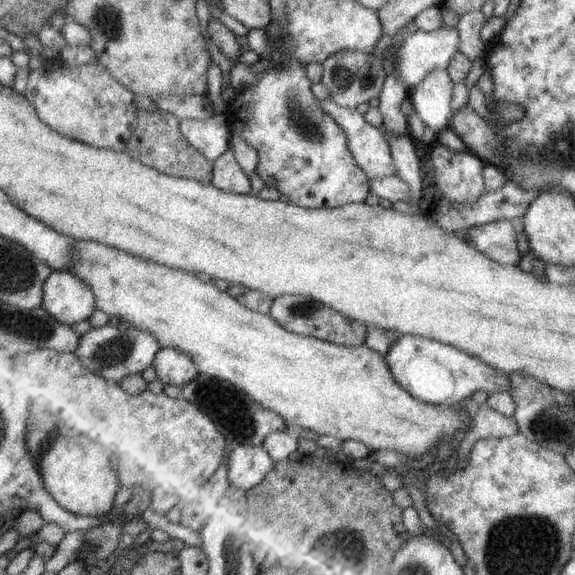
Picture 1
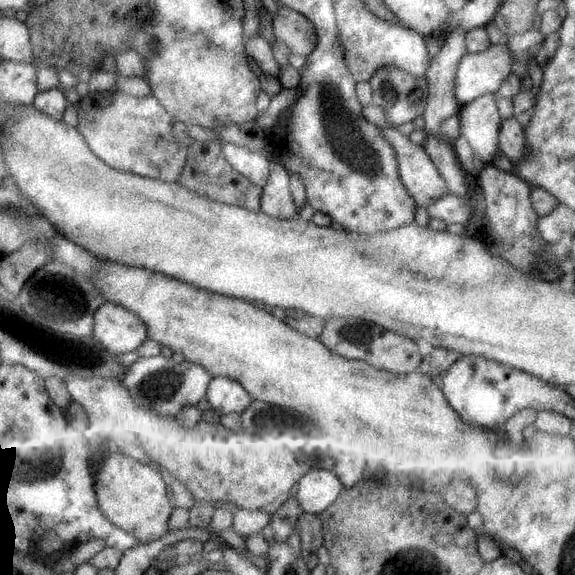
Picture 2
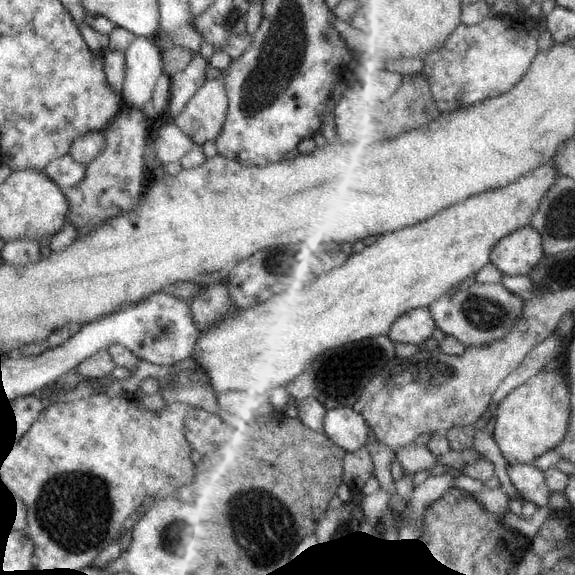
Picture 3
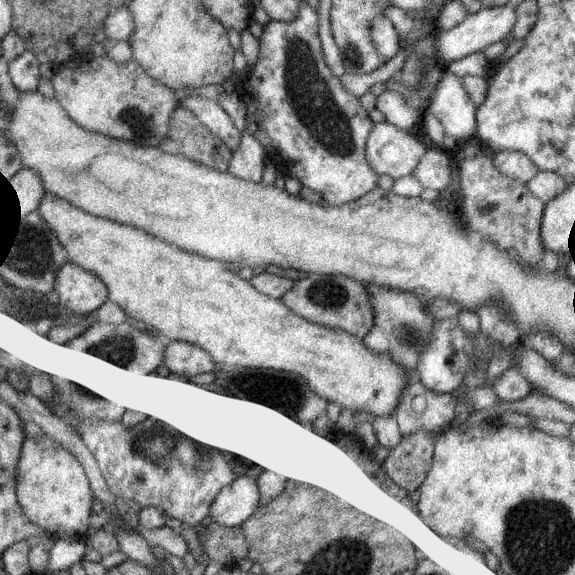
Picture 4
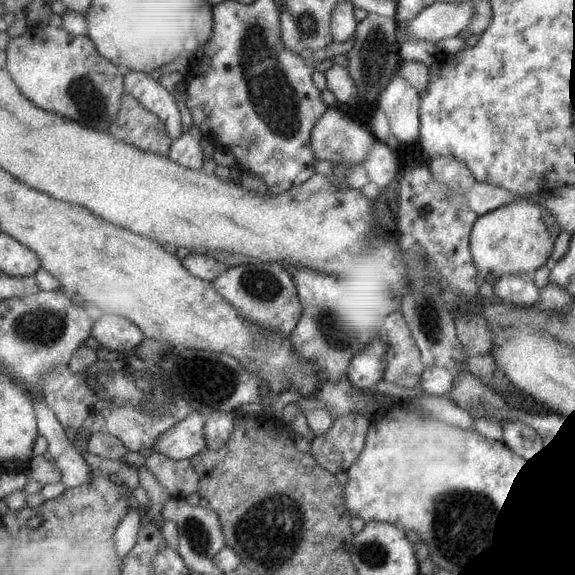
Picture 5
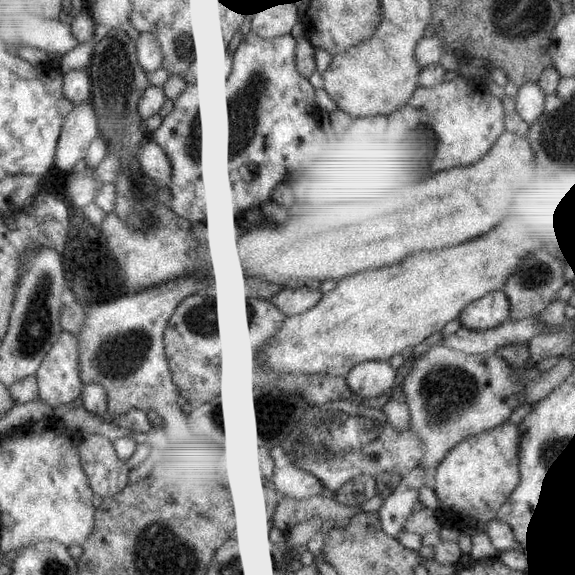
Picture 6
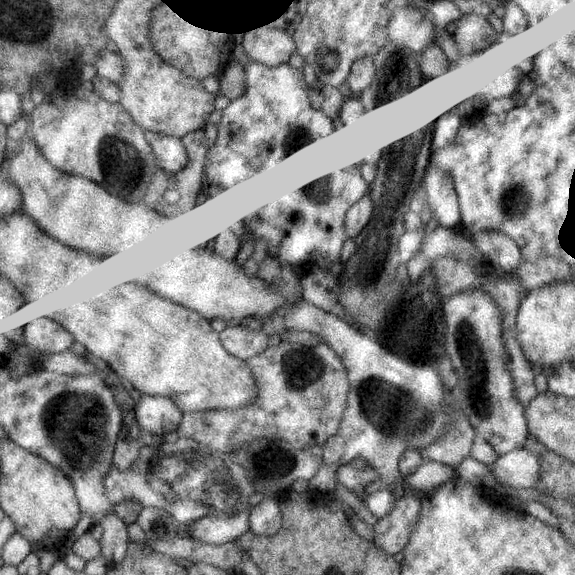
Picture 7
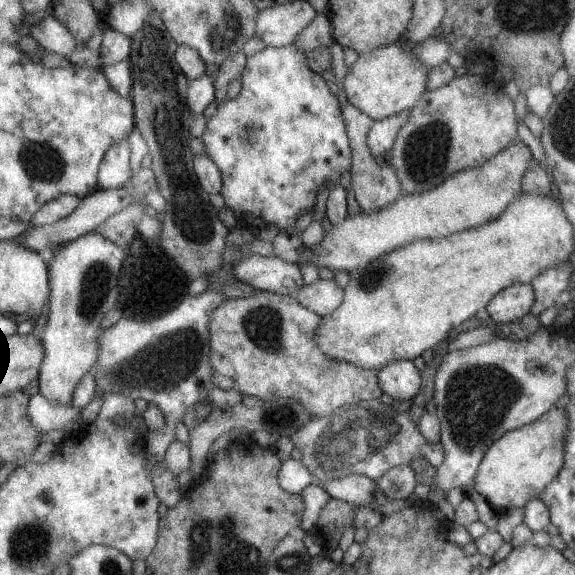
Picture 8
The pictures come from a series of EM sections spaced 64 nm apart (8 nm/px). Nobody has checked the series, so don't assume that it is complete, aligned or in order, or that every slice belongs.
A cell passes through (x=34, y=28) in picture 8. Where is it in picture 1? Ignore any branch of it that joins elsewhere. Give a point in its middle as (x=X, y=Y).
(x=423, y=51)

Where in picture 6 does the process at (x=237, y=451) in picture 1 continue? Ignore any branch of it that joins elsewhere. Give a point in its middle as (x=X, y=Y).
(x=286, y=480)

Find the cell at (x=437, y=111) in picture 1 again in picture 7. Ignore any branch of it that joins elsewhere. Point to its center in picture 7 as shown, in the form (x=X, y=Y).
(x=442, y=199)

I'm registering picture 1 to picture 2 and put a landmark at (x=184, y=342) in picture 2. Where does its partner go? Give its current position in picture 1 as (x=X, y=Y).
(x=132, y=314)

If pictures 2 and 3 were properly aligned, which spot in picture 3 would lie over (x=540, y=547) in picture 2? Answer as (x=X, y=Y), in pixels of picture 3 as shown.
(x=131, y=487)

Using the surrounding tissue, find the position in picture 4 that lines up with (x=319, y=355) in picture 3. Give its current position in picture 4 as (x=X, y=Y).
(x=287, y=377)

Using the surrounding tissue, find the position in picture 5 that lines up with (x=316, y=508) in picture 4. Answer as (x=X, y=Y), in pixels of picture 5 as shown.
(x=259, y=457)

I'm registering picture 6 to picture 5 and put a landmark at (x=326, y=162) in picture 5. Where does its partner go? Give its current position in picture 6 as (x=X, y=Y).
(x=151, y=188)

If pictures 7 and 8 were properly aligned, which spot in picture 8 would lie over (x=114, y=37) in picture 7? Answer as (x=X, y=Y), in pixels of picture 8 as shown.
(x=441, y=18)

